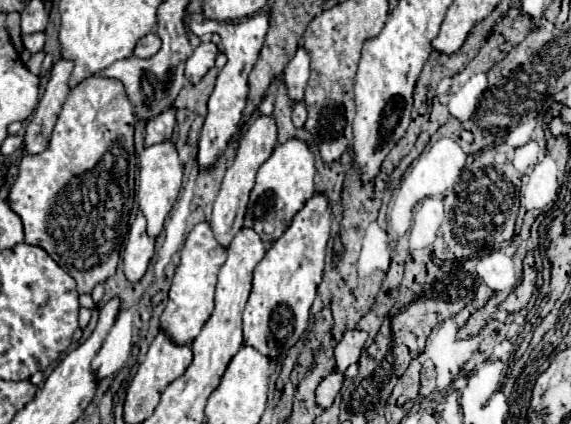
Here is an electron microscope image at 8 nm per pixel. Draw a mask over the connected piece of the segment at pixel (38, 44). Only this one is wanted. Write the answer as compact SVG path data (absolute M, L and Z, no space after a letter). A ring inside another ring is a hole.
M37 31L37 33L21 33L21 41L23 41L23 47L29 49L31 53L37 53L43 49L43 43L45 43L45 33L43 31Z

